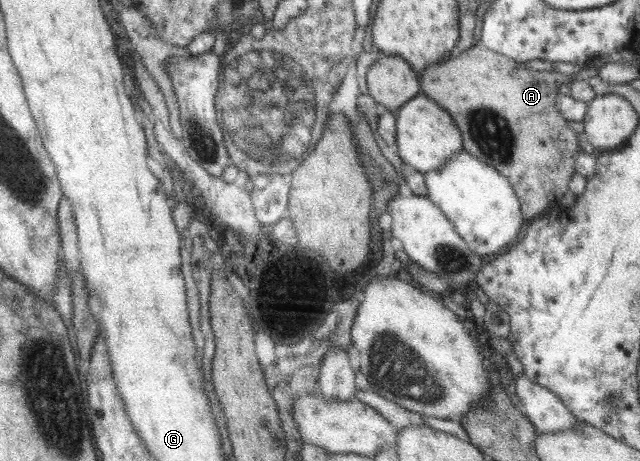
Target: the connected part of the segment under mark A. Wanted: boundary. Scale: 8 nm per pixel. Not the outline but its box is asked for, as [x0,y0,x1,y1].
[419,44,582,221]

